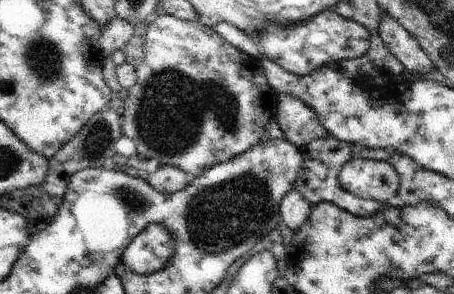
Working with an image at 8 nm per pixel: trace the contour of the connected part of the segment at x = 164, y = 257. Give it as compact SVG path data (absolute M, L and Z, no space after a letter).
M152 224L132 240L121 261L126 269L136 270L139 274L149 274L166 267L174 248L171 232L161 224Z

